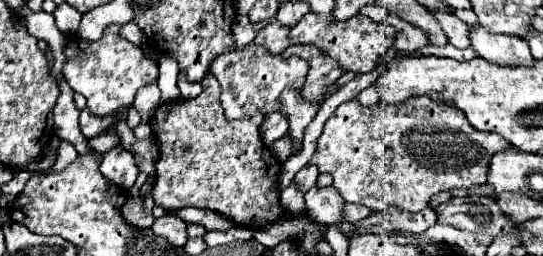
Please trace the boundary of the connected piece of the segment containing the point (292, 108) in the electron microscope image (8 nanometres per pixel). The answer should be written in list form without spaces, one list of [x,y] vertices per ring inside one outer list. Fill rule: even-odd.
[[[297,88],[285,90],[281,94],[279,102],[281,102],[279,112],[289,120],[289,138],[291,138],[291,144],[293,144],[293,152],[291,152],[291,156],[293,156],[293,154],[301,152],[305,126],[315,118],[321,104],[305,100],[301,96],[301,90],[297,90]]]

